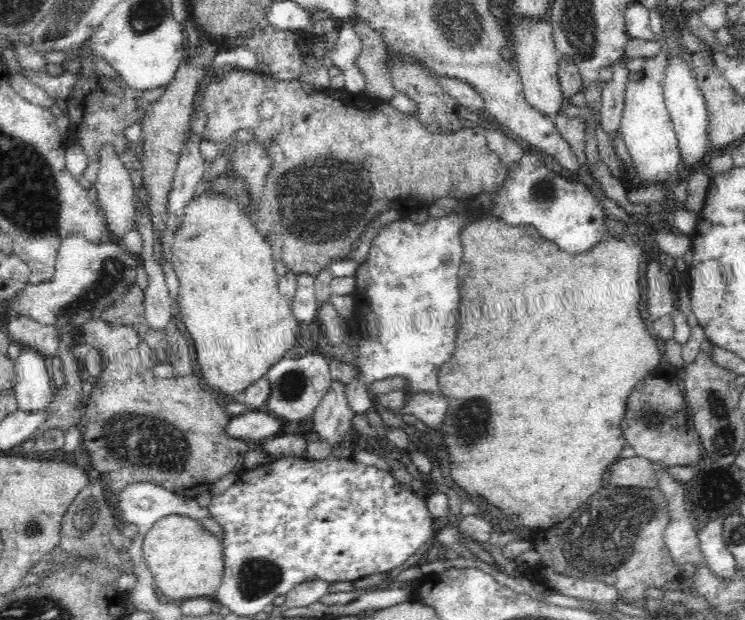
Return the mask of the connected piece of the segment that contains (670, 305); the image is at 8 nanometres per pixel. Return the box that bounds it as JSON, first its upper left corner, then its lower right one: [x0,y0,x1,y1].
[646,260,676,320]

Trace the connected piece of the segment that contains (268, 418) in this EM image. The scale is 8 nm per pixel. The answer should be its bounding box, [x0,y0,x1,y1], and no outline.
[226,408,280,443]

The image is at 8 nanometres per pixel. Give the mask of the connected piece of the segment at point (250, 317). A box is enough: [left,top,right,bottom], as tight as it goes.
[172,195,301,396]

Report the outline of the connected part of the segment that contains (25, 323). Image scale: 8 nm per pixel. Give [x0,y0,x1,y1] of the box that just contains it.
[4,315,60,358]

